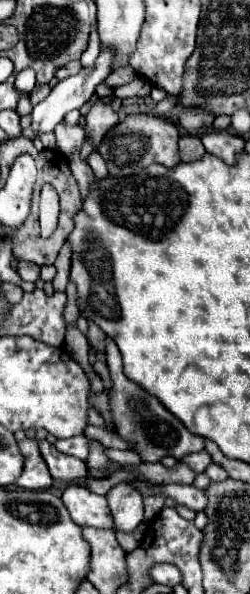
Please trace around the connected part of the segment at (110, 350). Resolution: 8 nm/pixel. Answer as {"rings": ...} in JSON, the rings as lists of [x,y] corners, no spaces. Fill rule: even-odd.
{"rings":[[[105,337],[105,355],[107,355],[107,365],[109,365],[109,373],[111,373],[111,383],[113,383],[113,387],[105,393],[109,397],[109,411],[113,415],[115,431],[125,443],[129,443],[133,447],[133,451],[143,461],[155,463],[165,455],[181,459],[181,455],[185,455],[185,453],[203,451],[203,437],[193,435],[183,423],[179,423],[179,419],[155,395],[145,391],[139,383],[131,381],[123,373],[121,353],[111,337]]]}

